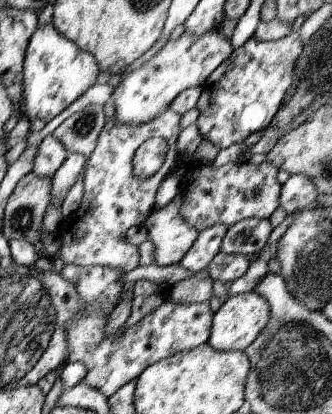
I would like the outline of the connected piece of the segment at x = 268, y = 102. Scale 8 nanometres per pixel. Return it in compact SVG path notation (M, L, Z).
M297 24L284 38L256 40L256 36L252 36L244 46L236 48L200 86L202 95L197 103L200 114L196 124L202 138L225 149L244 142L252 132L265 131L286 98L303 43Z

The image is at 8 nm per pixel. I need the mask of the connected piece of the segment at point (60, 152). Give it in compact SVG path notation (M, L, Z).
M48 134L38 147L33 171L40 178L53 178L68 156L67 149L60 140L56 140L52 134Z

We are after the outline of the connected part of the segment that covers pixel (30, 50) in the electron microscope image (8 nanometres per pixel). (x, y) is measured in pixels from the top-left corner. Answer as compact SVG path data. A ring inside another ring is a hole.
M53 24L40 25L27 47L27 60L23 64L23 102L25 115L31 122L50 122L76 98L80 98L96 82L100 72L92 53L64 38Z

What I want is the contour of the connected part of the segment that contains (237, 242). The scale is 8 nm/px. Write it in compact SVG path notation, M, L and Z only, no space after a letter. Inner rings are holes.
M249 218L236 222L226 231L220 251L226 254L243 254L253 257L268 242L272 224L270 219Z

